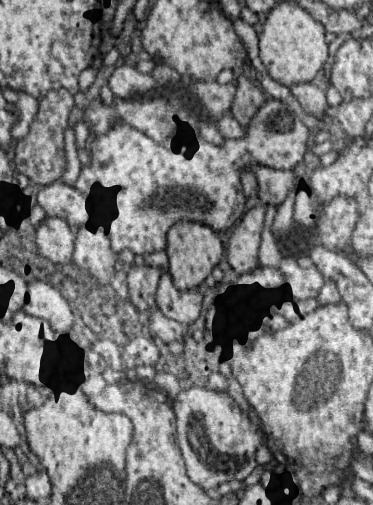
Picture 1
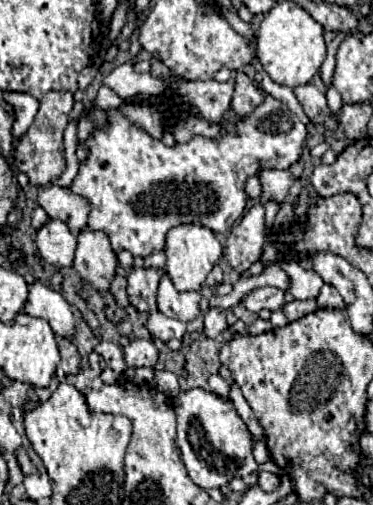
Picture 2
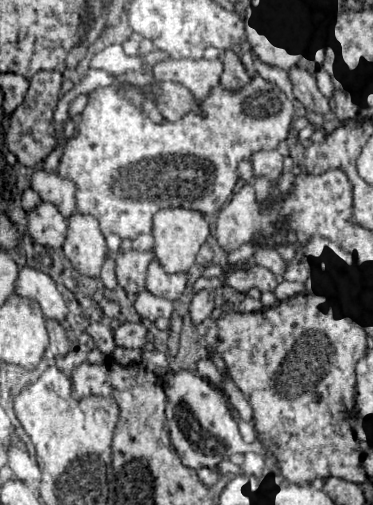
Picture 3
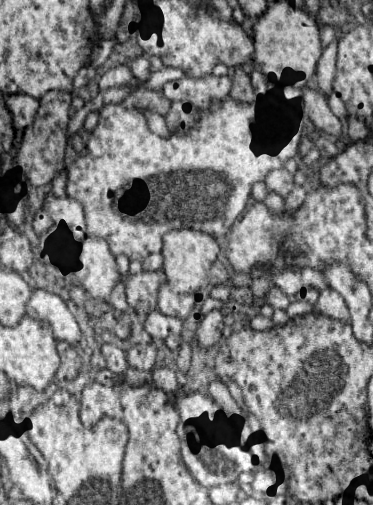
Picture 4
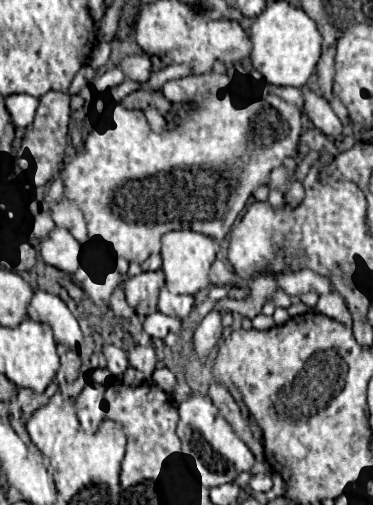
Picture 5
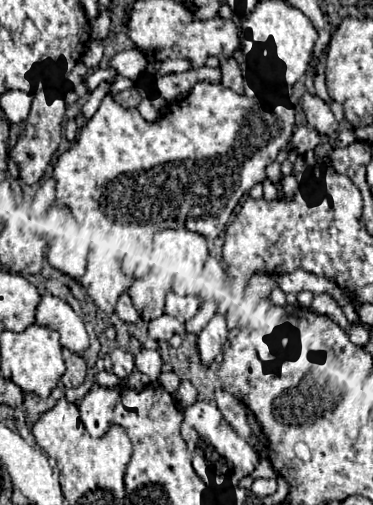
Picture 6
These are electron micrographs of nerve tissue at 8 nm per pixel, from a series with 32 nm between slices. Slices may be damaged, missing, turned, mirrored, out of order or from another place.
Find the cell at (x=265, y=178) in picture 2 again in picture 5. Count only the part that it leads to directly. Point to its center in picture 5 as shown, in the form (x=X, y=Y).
(x=281, y=179)

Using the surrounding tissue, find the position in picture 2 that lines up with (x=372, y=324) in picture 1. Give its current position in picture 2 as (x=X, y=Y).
(x=372, y=324)

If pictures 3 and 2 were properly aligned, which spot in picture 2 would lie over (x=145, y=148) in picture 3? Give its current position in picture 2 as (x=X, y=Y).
(x=156, y=167)

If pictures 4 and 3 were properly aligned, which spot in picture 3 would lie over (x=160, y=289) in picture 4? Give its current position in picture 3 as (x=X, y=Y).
(x=149, y=270)

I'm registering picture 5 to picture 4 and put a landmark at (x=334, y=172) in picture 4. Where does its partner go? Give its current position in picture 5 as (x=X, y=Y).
(x=334, y=172)

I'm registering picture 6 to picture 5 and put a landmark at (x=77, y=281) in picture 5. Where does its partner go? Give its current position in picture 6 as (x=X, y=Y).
(x=83, y=284)

